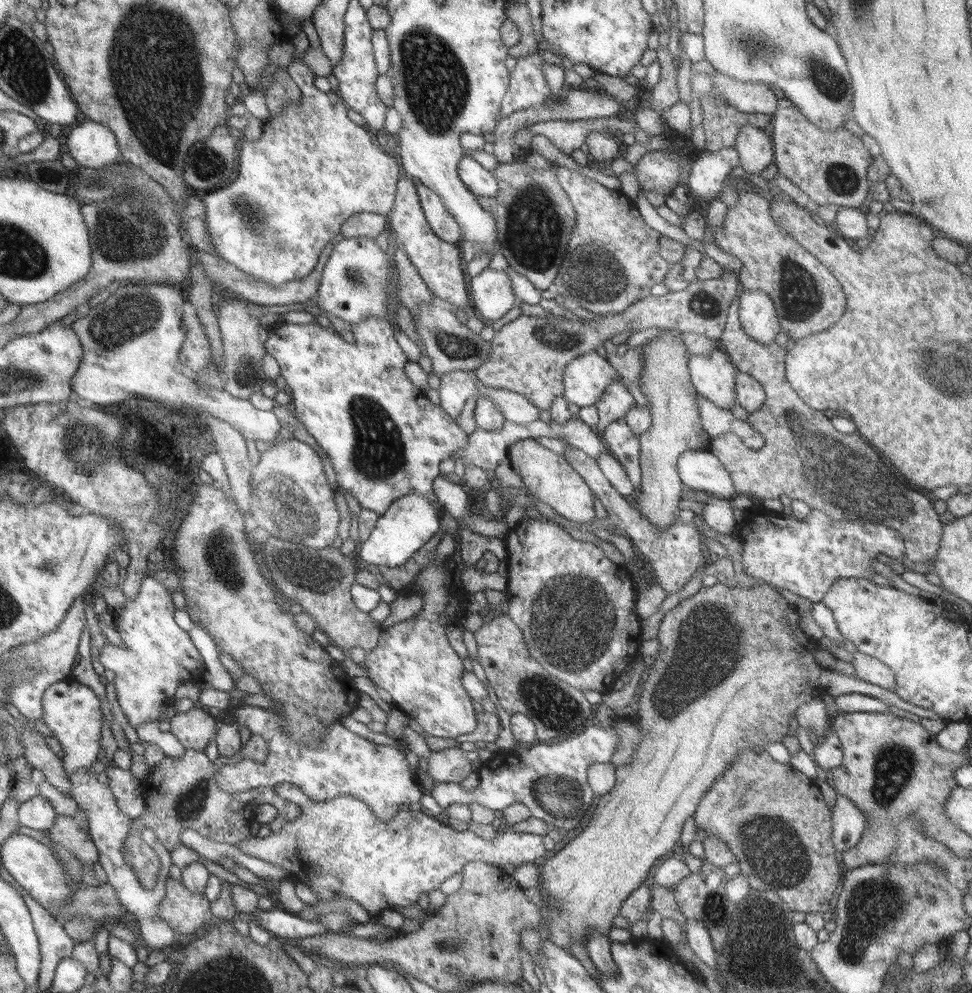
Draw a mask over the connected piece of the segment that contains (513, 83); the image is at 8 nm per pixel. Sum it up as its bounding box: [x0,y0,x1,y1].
[498,51,552,122]

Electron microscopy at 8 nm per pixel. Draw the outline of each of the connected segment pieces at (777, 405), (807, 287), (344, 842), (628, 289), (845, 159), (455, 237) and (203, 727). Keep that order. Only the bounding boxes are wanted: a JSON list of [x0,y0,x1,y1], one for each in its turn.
[[708,298,944,567],[714,181,846,341],[238,784,547,922],[553,167,671,315],[768,95,873,209],[416,184,464,244],[170,704,218,751]]

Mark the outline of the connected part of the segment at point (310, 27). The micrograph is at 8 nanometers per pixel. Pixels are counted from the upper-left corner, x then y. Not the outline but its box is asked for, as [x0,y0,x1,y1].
[299,20,332,78]

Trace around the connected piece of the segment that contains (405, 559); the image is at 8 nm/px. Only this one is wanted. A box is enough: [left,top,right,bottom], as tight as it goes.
[359,495,443,568]

